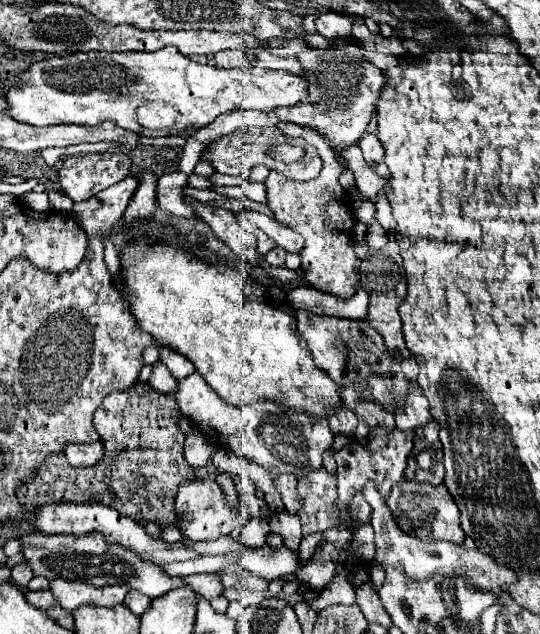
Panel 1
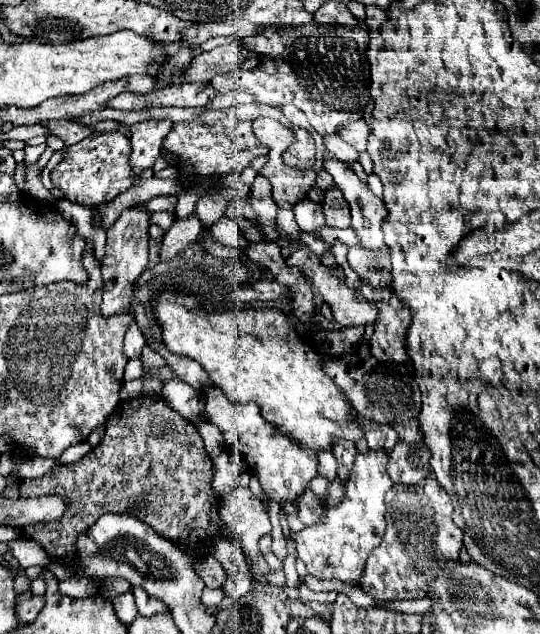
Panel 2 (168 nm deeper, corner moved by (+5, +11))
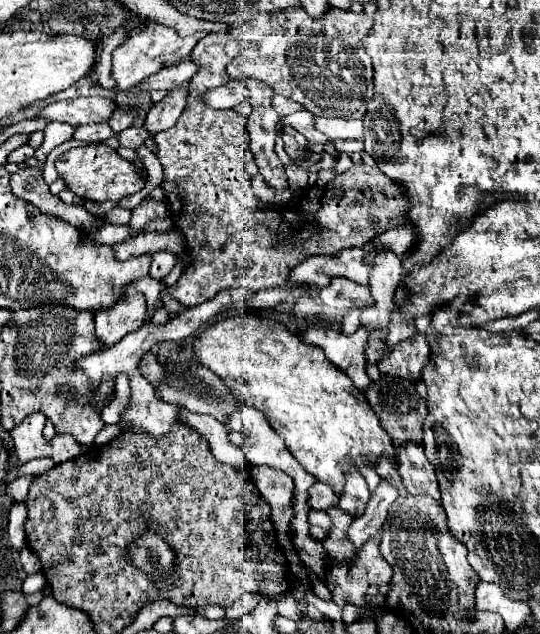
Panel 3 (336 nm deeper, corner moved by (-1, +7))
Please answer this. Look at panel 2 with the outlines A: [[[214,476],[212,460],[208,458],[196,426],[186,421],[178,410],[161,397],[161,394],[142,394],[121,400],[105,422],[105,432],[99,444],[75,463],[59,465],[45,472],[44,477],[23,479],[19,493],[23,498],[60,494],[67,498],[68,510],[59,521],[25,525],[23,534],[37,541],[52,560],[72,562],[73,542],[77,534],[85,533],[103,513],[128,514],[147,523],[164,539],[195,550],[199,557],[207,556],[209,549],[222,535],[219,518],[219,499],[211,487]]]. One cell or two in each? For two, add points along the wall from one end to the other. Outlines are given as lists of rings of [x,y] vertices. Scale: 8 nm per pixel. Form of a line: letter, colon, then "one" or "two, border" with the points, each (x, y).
A: one

